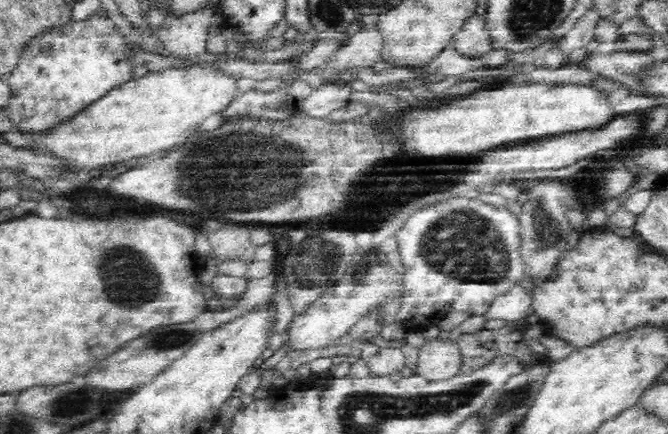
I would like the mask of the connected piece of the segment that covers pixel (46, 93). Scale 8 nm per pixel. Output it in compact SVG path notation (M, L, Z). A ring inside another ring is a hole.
M100 8L80 22L64 23L52 34L30 41L21 49L16 65L6 75L11 88L7 104L8 116L22 133L52 133L62 125L69 124L74 117L80 116L110 90L133 80L138 53L140 50L132 40L122 36L120 28Z

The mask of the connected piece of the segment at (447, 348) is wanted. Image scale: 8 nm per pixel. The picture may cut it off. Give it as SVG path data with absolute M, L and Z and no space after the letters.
M437 338L420 348L416 372L420 373L424 378L434 379L435 381L448 380L448 378L456 377L461 372L462 363L462 353L453 339L442 341Z

